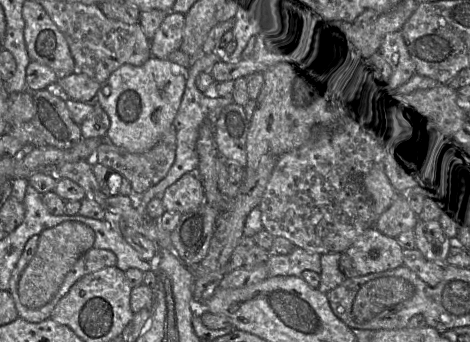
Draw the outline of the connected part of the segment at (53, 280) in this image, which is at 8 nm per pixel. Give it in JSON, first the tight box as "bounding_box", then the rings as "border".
{"bounding_box":[17,221,95,309],"border":[[[65,221],[43,230],[37,250],[17,280],[17,294],[24,306],[35,309],[47,304],[56,294],[65,276],[78,259],[94,247],[95,233],[88,225],[78,221]]]}

